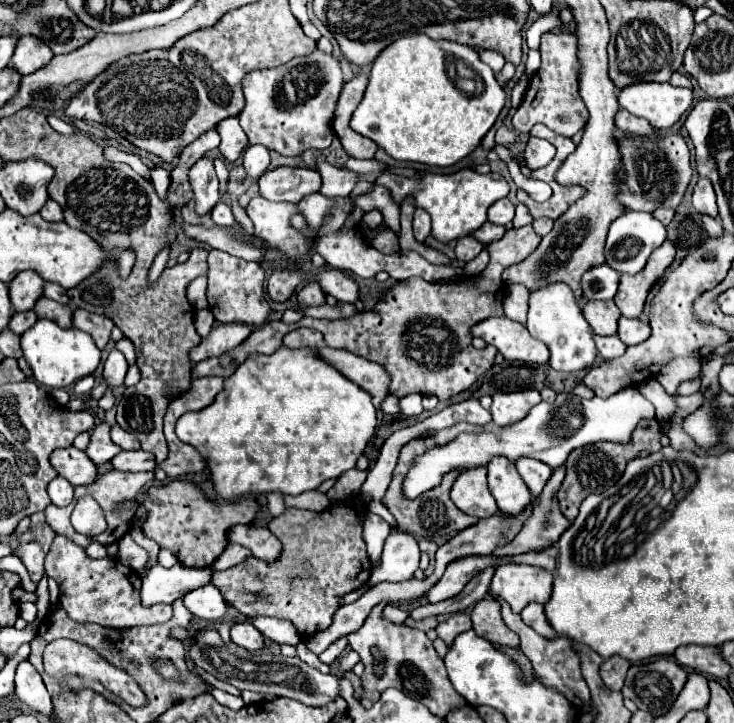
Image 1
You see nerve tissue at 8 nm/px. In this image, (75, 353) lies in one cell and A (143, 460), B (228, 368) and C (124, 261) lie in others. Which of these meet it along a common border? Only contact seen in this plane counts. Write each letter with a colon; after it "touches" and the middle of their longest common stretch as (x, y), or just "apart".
A: apart
B: apart
C: apart

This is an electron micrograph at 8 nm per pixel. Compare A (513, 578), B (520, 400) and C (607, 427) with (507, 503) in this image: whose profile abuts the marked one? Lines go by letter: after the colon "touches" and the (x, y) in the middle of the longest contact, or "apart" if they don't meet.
A: apart
B: apart
C: touches (501, 456)

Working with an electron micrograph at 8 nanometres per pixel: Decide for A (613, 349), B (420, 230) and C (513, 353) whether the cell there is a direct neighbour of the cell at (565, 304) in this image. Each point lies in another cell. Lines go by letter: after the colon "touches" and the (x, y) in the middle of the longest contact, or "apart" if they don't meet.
A: touches (595, 346)
B: apart
C: touches (539, 340)

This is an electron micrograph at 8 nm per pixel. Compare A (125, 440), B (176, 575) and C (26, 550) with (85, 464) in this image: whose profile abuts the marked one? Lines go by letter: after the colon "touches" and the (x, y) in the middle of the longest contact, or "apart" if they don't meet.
A: apart
B: apart
C: apart

